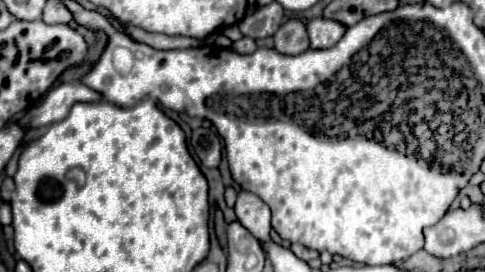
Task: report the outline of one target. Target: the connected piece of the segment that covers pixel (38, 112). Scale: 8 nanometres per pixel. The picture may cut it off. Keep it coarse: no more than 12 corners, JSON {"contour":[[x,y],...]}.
{"contour":[[81,84],[53,86],[21,124],[45,128],[77,102],[103,100]]}

